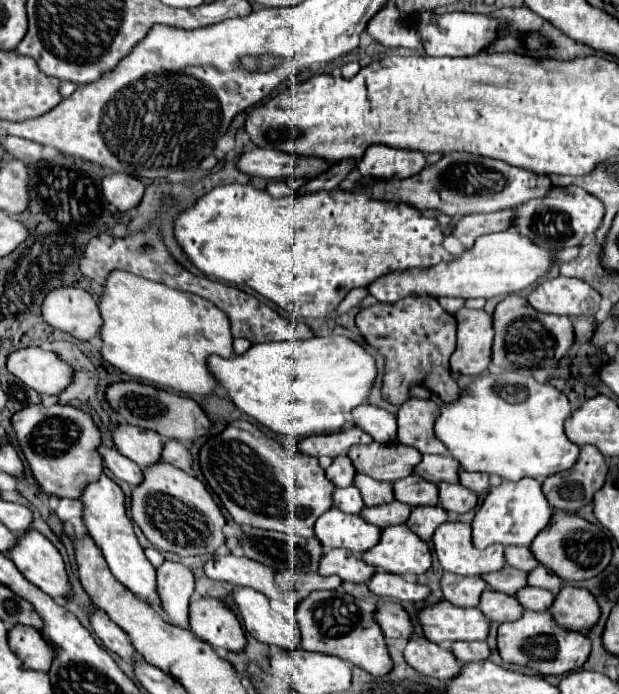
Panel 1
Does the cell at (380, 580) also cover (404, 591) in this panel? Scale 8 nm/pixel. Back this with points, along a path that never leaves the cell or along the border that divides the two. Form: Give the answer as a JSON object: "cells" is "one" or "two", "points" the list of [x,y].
{"cells":"one","points":[[387,592]]}

